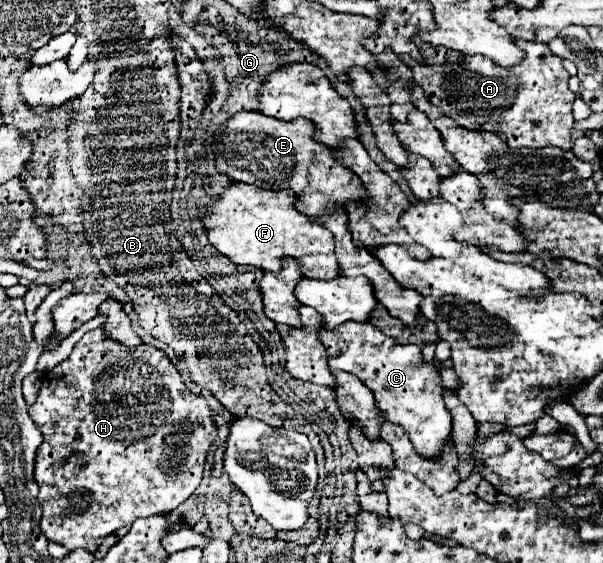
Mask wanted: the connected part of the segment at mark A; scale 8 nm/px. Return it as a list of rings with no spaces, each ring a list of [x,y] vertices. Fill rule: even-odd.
[[[414,37],[414,43],[422,51],[424,63],[406,55],[402,57],[404,63],[412,67],[414,81],[424,89],[428,101],[438,105],[460,127],[500,133],[512,149],[546,145],[562,151],[572,149],[572,103],[576,95],[568,89],[570,75],[562,67],[562,59],[552,55],[548,45],[516,41],[524,47],[526,57],[512,71],[504,71],[504,67],[496,67],[496,63],[480,55],[460,55],[458,51],[424,43],[420,37]]]

